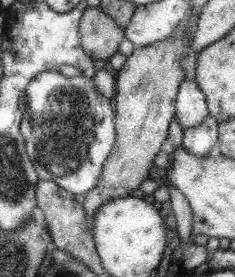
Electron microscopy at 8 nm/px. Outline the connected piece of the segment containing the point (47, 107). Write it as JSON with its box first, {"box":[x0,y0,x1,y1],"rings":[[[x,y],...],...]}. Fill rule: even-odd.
{"box":[20,71,116,195],"rings":[[[45,71],[32,79],[27,91],[20,97],[20,112],[24,114],[20,123],[20,132],[28,157],[36,168],[41,180],[51,180],[75,194],[86,195],[100,181],[108,158],[113,153],[115,143],[116,115],[111,109],[107,97],[103,97],[91,78],[84,75],[65,77],[58,71]]]}

